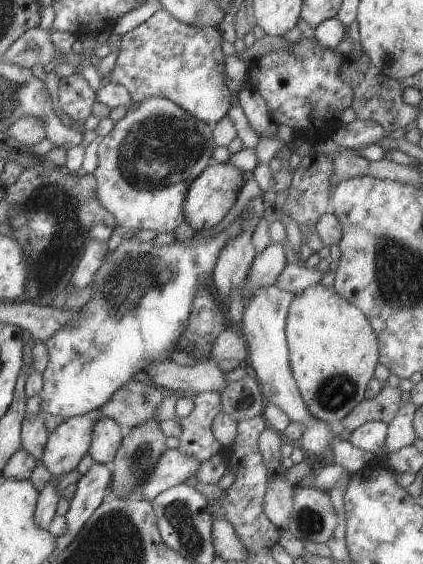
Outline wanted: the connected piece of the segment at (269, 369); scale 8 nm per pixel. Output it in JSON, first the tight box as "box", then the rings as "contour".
{"box":[240,284,335,462],"contour":[[[276,284],[251,291],[250,295],[243,300],[240,333],[247,342],[249,361],[259,380],[265,403],[269,402],[277,406],[283,414],[286,414],[290,422],[295,421],[303,425],[303,433],[294,443],[304,453],[315,456],[319,462],[322,462],[331,457],[331,449],[327,445],[335,435],[326,428],[327,424],[321,423],[308,411],[289,368],[284,326],[288,306],[294,294],[277,288]]]}

